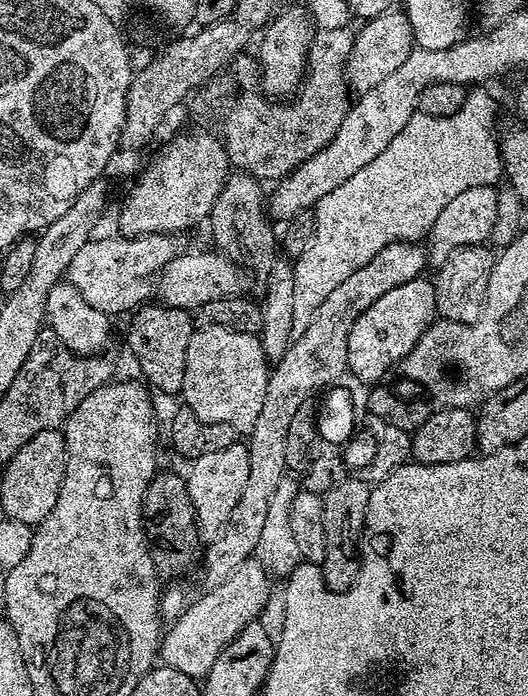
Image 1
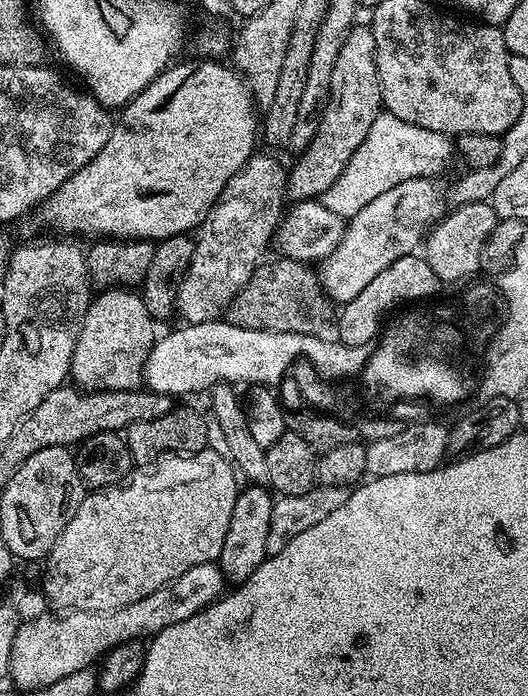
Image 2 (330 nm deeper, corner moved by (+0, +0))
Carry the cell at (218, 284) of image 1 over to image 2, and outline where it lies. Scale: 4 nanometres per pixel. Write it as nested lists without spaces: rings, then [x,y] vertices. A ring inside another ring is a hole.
[[[431,176],[407,180],[386,190],[386,194],[378,194],[370,206],[362,206],[358,214],[351,216],[342,242],[318,264],[320,284],[329,301],[340,306],[349,304],[386,266],[398,262],[398,258],[413,255],[423,245],[441,215],[444,200],[446,204],[446,188],[440,182]]]

